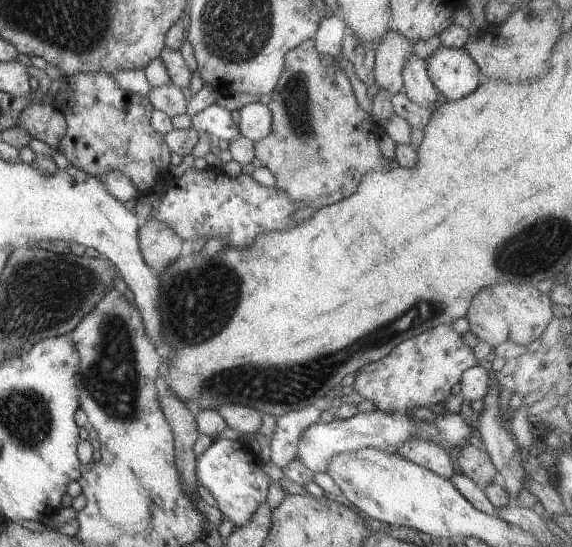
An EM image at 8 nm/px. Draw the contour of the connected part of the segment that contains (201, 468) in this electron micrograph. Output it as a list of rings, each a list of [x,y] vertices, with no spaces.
[[[223,438],[217,441],[214,439],[197,457],[197,476],[199,483],[214,495],[218,509],[233,521],[235,527],[248,523],[256,508],[267,500],[269,485],[272,480],[266,474],[264,465],[265,462],[253,452],[243,439]]]

